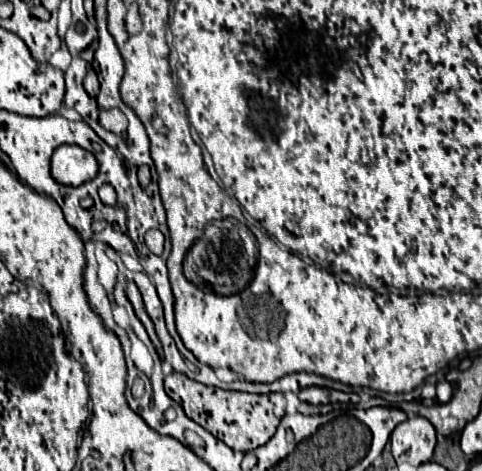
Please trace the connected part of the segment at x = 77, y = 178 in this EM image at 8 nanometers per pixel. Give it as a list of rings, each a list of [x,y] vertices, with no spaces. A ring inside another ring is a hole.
[[[61,145],[51,157],[51,175],[61,185],[79,187],[91,181],[99,171],[93,153],[81,149],[79,145]]]

